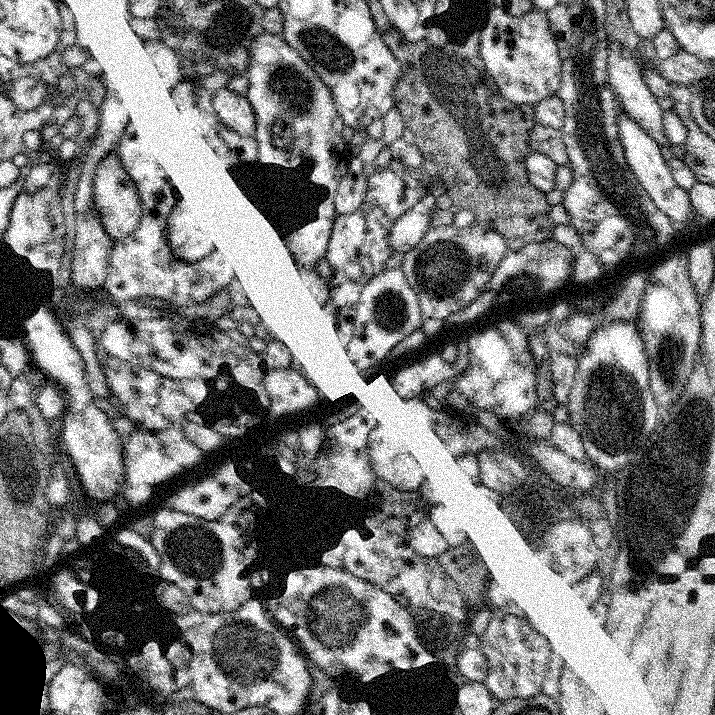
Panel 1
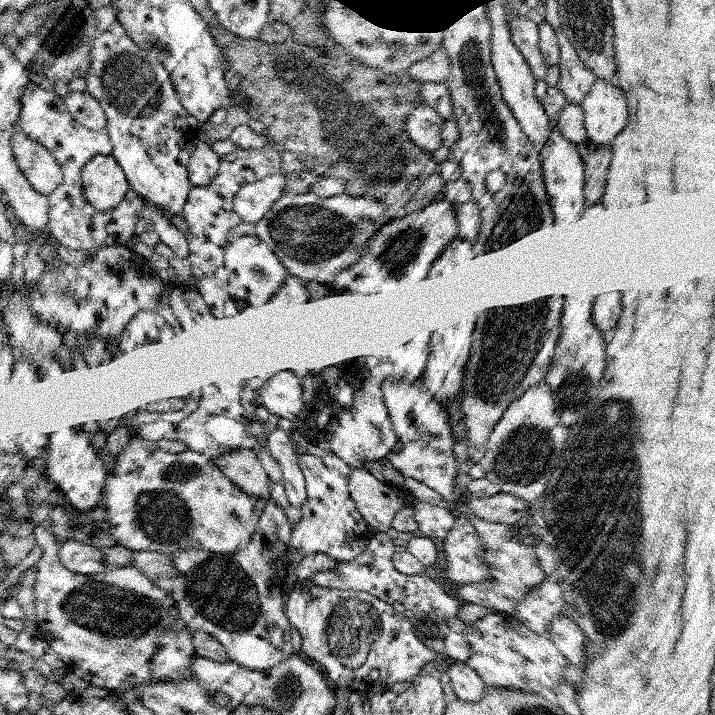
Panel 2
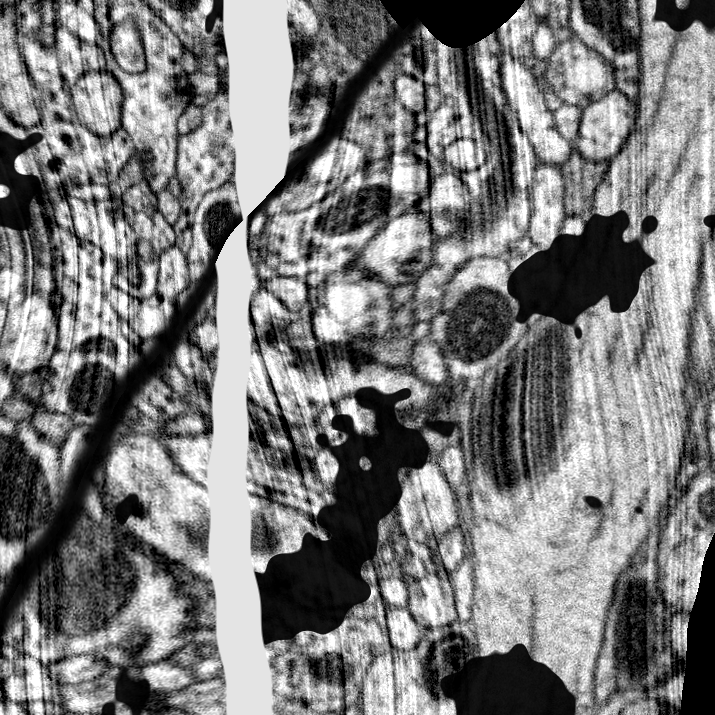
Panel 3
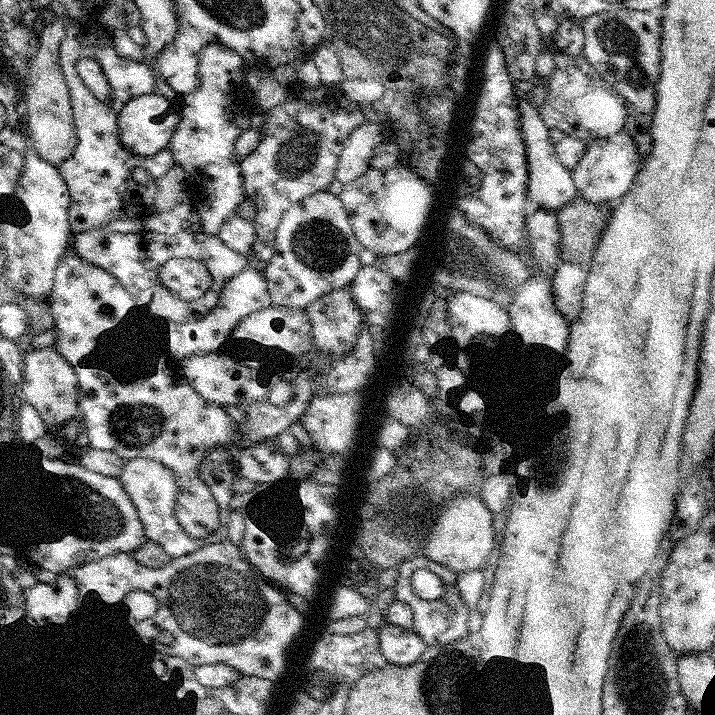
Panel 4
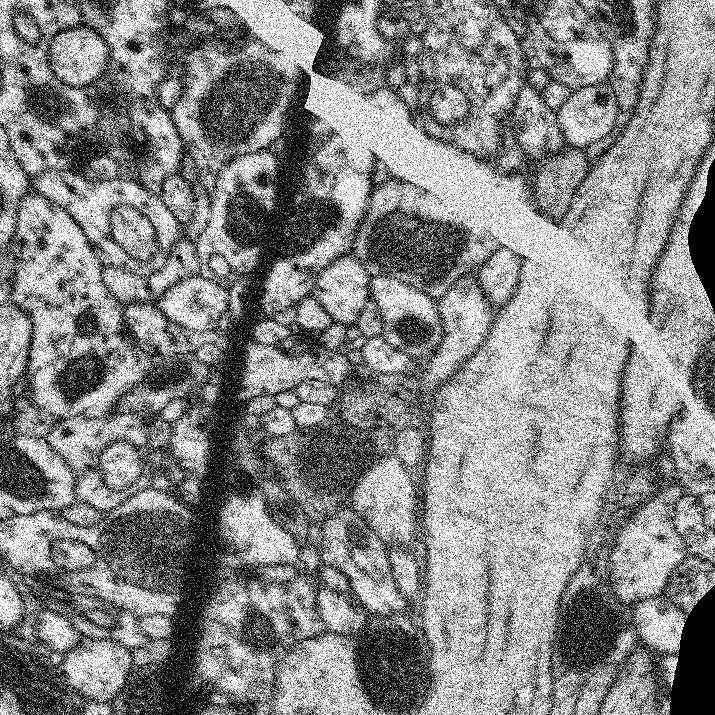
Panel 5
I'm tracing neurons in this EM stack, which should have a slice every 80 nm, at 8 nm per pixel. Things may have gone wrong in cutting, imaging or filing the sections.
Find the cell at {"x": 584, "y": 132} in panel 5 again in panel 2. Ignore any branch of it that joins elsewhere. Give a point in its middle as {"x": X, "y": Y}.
{"x": 605, "y": 109}

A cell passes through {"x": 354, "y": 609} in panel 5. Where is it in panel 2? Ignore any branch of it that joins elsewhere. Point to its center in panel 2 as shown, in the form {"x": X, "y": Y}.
{"x": 467, "y": 683}

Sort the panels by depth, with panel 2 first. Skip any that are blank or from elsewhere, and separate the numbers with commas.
2, 1, 3, 4, 5

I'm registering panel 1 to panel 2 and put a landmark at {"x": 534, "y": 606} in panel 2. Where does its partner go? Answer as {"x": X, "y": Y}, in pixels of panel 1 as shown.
{"x": 583, "y": 577}

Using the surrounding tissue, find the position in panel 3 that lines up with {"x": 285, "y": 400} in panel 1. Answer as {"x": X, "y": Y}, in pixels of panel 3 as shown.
{"x": 166, "y": 272}

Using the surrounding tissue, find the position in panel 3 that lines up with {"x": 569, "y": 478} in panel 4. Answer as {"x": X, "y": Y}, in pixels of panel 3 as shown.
{"x": 546, "y": 451}

